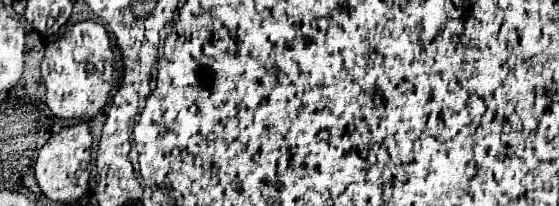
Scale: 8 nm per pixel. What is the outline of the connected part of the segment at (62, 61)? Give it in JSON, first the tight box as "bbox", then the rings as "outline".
{"bbox":[42,20,116,120],"outline":[[[92,20],[78,22],[62,38],[48,44],[42,60],[42,78],[46,84],[46,104],[56,118],[90,120],[100,114],[116,84],[114,54],[104,26]]]}

